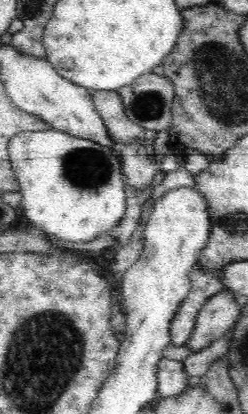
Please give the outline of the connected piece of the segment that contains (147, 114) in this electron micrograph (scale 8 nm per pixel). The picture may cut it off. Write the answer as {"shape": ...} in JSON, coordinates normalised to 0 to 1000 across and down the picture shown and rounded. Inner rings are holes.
{"shape":[[[617,174],[560,184],[536,203],[468,217],[512,287],[613,316],[665,316],[694,300],[698,200]]]}

